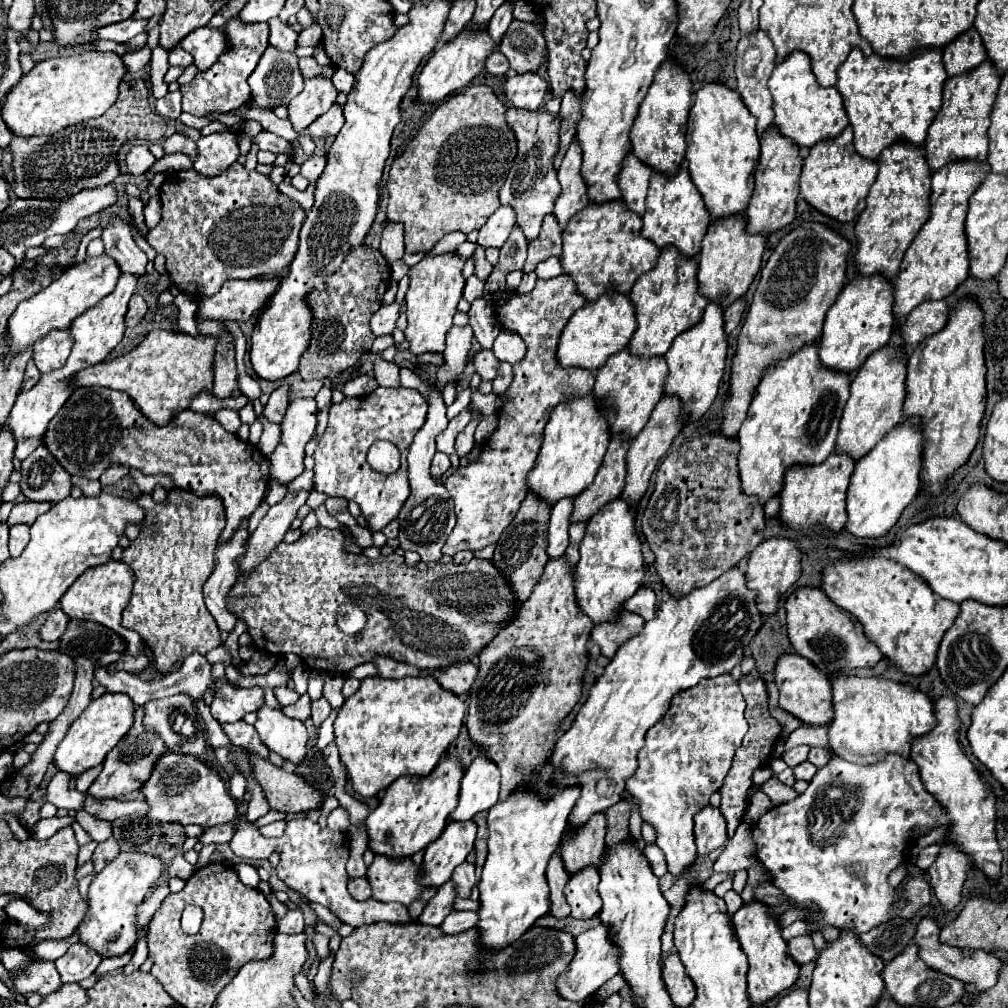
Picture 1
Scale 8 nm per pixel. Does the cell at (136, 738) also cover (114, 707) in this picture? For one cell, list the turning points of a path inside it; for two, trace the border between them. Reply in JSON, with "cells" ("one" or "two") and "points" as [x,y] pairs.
{"cells":"two","points":[[103,765],[108,752],[113,750],[116,744],[120,743],[120,740],[126,736],[128,730],[134,725],[135,709],[137,707]]}

